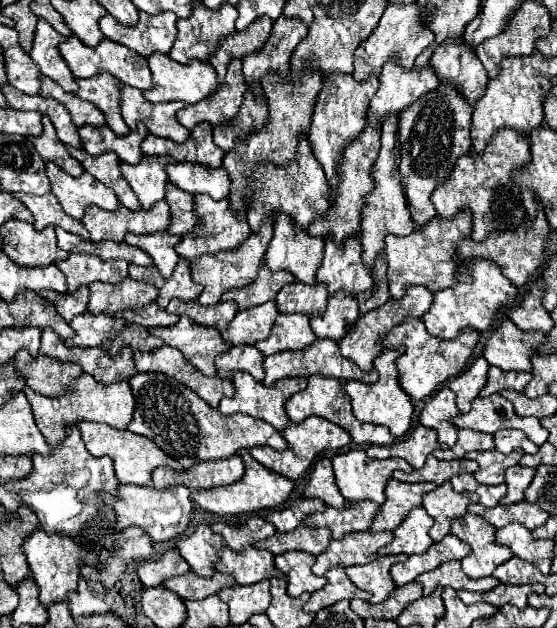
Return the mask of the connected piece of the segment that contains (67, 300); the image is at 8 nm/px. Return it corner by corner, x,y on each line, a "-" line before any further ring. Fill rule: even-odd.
79,288
79,292
73,292
73,294
63,294
63,296
57,296
55,292
51,290
43,290
39,292
45,300
49,300
57,312
63,316
65,322
73,320
75,316
87,312
87,302
89,302
89,288

